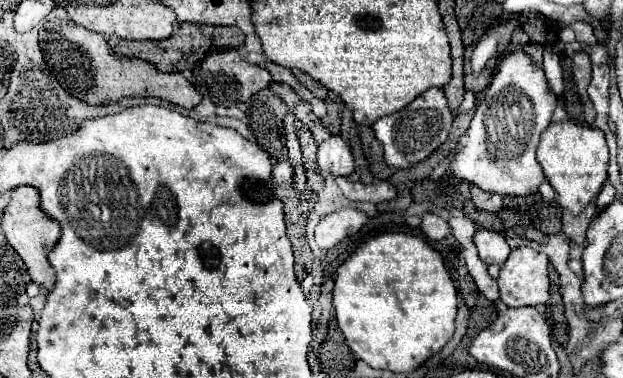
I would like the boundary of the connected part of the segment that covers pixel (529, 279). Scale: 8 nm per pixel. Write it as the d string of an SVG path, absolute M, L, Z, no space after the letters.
M520 247L510 253L500 267L498 277L500 299L508 307L536 307L548 301L548 257L530 247Z

